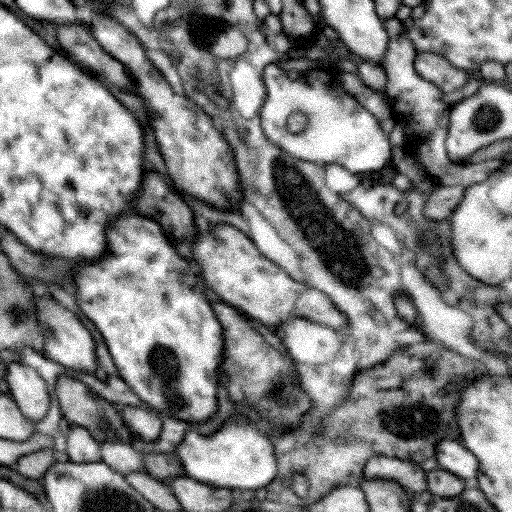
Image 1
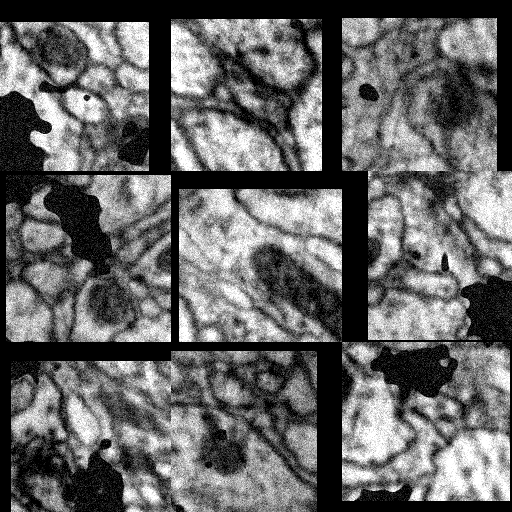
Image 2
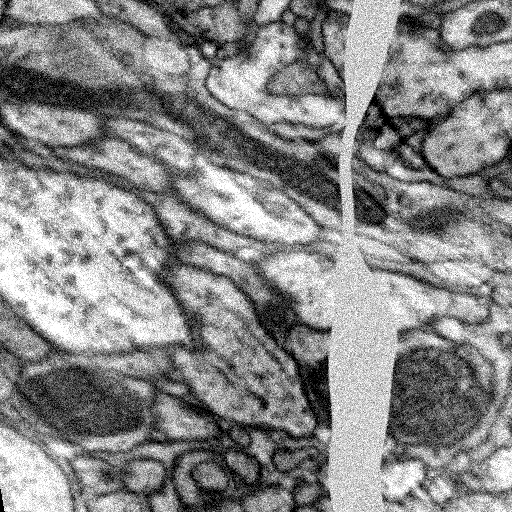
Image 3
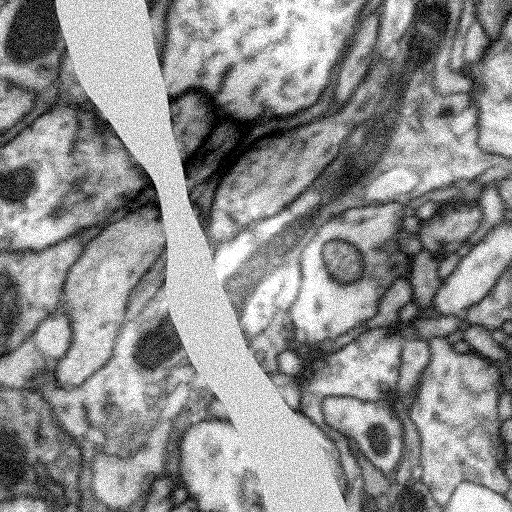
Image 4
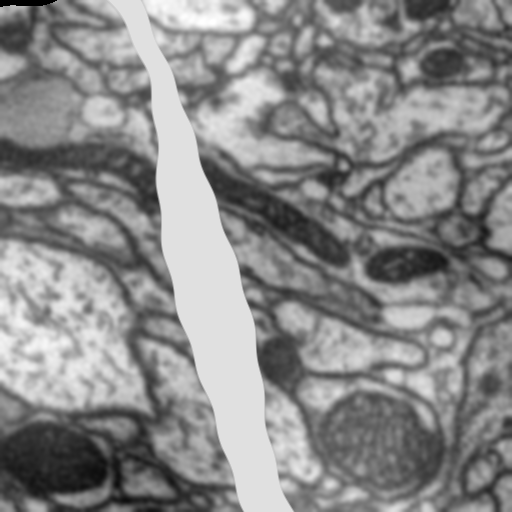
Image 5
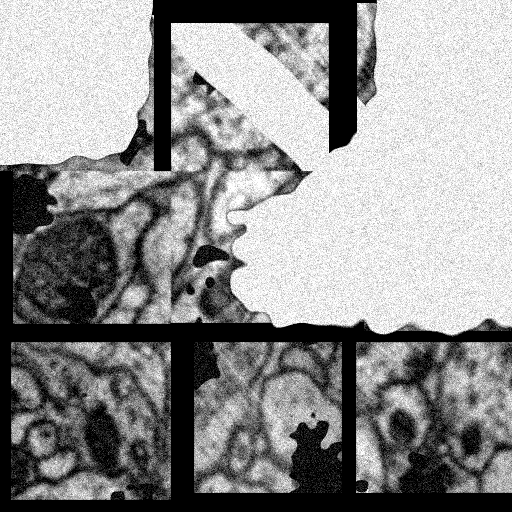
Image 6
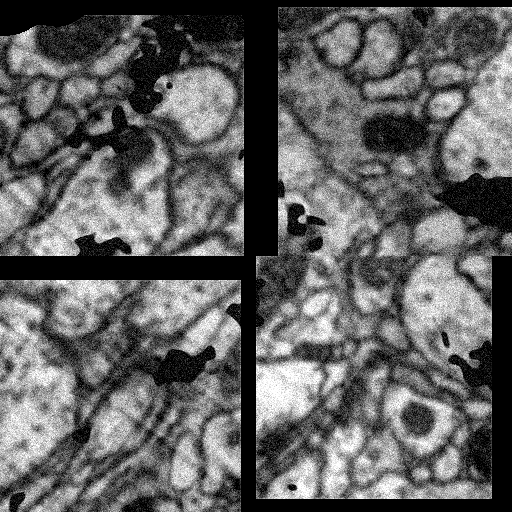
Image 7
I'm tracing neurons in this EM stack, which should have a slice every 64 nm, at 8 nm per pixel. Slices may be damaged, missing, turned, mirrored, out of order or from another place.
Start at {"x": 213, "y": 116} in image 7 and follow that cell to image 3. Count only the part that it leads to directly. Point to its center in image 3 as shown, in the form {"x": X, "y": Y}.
{"x": 395, "y": 479}

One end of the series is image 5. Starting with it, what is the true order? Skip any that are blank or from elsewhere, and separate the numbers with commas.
5, 3, 6, 4, 2, 1, 7

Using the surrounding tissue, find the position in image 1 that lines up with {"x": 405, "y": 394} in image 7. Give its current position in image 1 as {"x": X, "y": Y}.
{"x": 470, "y": 142}

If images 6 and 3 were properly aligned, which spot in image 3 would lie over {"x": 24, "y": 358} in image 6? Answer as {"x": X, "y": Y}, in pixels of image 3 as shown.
{"x": 500, "y": 415}

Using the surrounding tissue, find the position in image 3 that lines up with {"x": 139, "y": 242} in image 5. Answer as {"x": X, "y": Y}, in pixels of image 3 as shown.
{"x": 193, "y": 181}

